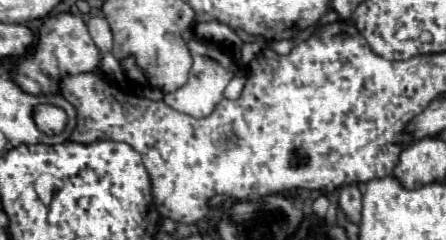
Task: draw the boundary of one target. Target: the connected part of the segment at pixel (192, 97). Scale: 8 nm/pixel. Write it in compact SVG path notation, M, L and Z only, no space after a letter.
M192 39L188 43L188 49L194 61L188 83L166 98L164 102L180 113L200 119L200 117L208 117L208 113L212 113L212 109L216 109L216 105L224 99L222 93L230 83L230 79L236 75L236 61L232 61L232 53L224 53L224 49L220 49L218 45L208 45L208 41Z

